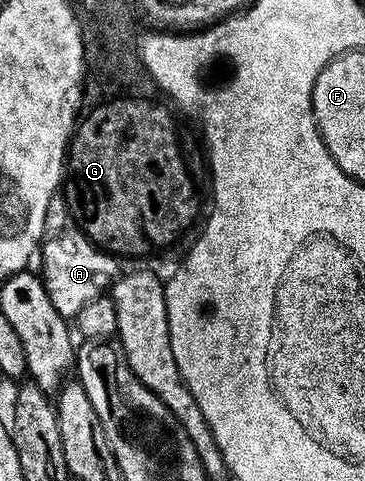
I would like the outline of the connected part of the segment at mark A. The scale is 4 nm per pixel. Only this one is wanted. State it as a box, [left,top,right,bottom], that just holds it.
[38,231,118,319]

